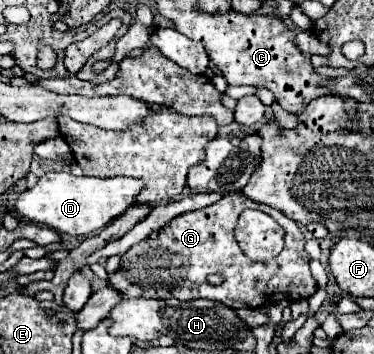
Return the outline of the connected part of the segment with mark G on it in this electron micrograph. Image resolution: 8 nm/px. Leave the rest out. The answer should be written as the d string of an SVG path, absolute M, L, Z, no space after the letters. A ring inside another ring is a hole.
M226 194L216 204L202 210L184 212L170 220L164 228L150 234L146 240L134 244L120 258L120 268L108 274L108 286L122 294L124 300L130 298L154 298L154 300L196 300L210 298L220 300L228 308L262 308L280 300L302 300L316 292L316 280L308 268L310 256L304 252L304 236L298 224L282 212L256 204L244 194ZM246 208L256 208L266 212L285 231L284 250L266 262L250 260L238 246L234 238L234 228L238 216ZM212 272L222 272L224 282L220 286L210 286L206 276Z

